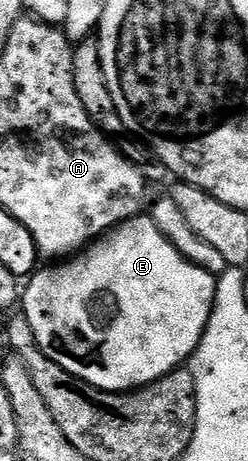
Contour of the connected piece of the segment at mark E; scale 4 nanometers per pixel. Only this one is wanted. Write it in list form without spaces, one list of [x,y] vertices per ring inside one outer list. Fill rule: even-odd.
[[[147,214],[125,219],[67,261],[37,270],[22,291],[23,318],[34,329],[36,344],[66,373],[103,391],[135,391],[191,360],[210,321],[217,276],[194,265],[154,225]]]

